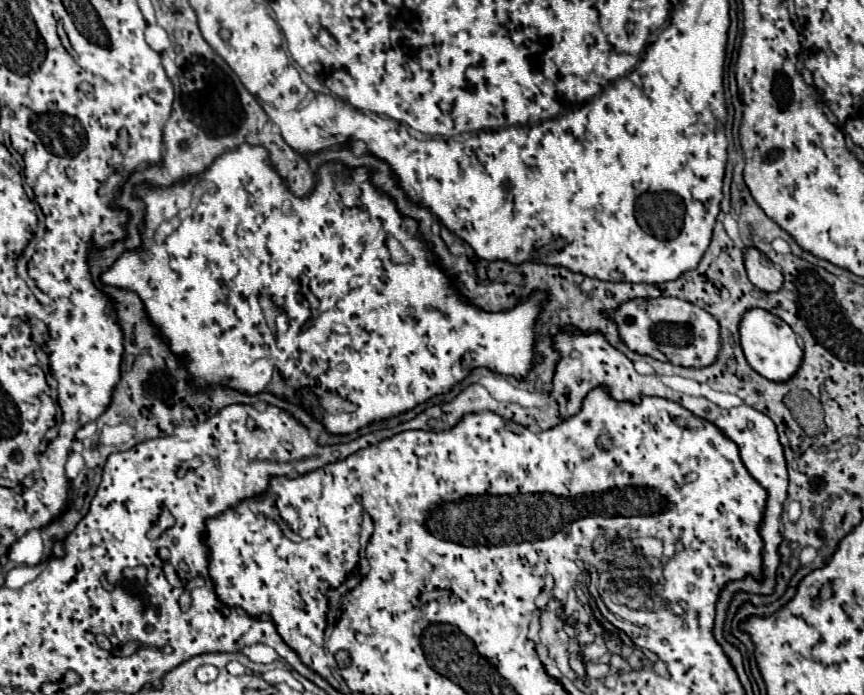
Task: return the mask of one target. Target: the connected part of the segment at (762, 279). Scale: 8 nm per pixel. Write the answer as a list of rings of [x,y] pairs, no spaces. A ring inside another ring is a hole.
[[[749,249],[745,253],[745,267],[749,281],[767,293],[775,293],[783,285],[783,273],[757,249]]]

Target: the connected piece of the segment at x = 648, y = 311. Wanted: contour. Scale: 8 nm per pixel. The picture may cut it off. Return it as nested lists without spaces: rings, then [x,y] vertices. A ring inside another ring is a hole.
[[[633,299],[619,305],[619,309],[609,313],[609,317],[619,325],[621,339],[631,351],[649,355],[657,361],[669,361],[673,365],[697,369],[713,365],[721,351],[719,323],[715,321],[715,317],[683,299]]]

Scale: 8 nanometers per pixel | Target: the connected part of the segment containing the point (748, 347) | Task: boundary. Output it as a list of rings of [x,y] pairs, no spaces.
[[[749,309],[741,319],[739,333],[741,333],[743,353],[749,361],[749,365],[759,375],[763,375],[765,379],[775,381],[775,383],[791,381],[797,375],[797,369],[801,367],[803,349],[797,345],[797,335],[783,319],[771,315],[765,309]]]

